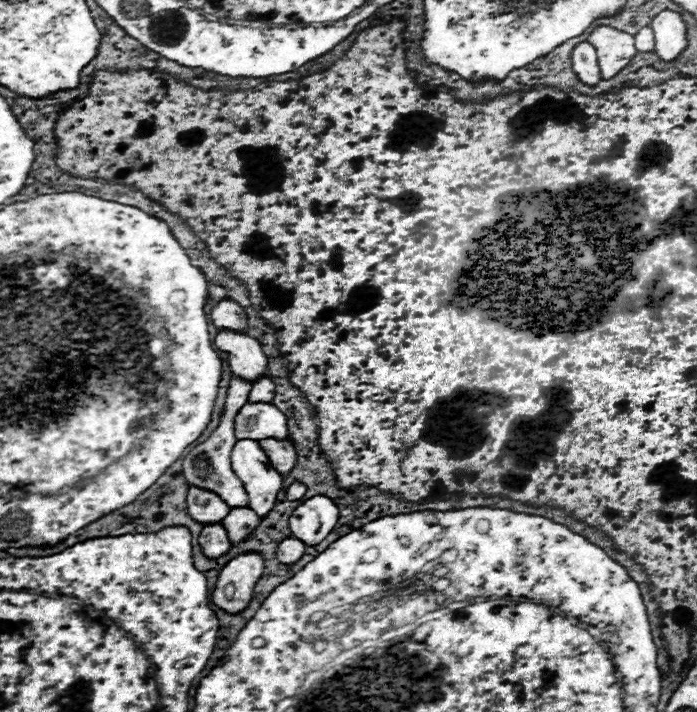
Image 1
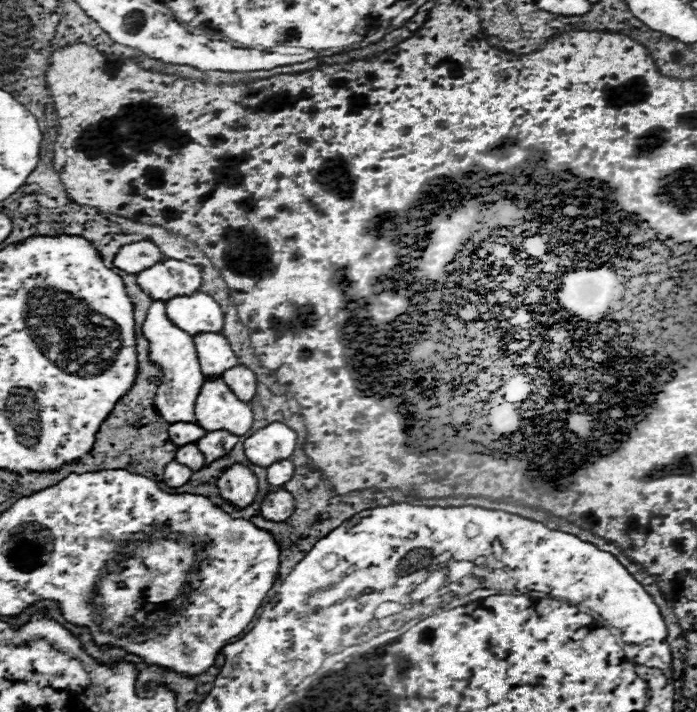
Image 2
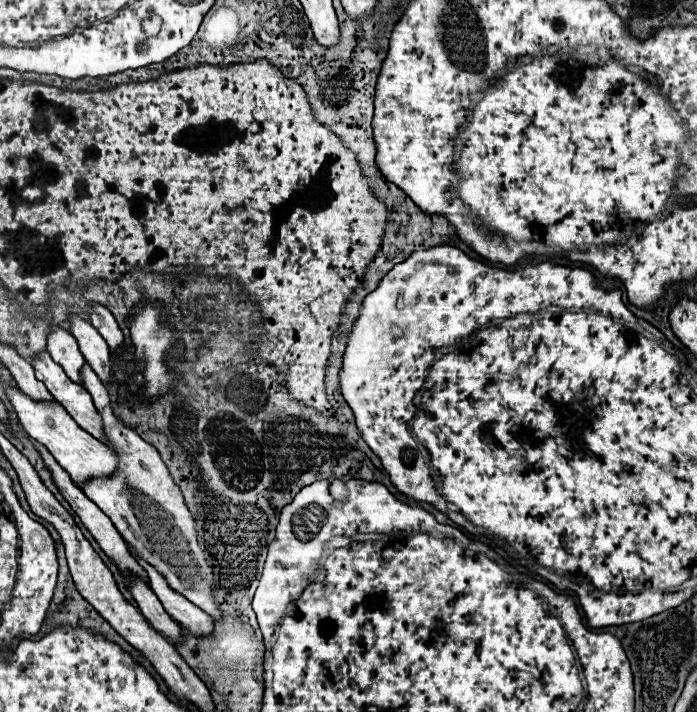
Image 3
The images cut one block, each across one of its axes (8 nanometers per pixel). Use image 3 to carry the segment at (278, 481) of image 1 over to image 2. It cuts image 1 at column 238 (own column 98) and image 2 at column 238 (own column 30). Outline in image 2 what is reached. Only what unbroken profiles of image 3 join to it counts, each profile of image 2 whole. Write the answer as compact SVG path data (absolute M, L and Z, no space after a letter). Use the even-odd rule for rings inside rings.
M204 380L202 386L202 394L198 396L196 402L196 418L200 422L200 426L206 432L214 432L214 430L228 430L234 436L244 436L250 428L252 428L252 410L248 404L244 404L242 400L238 400L230 388L224 384L224 380Z

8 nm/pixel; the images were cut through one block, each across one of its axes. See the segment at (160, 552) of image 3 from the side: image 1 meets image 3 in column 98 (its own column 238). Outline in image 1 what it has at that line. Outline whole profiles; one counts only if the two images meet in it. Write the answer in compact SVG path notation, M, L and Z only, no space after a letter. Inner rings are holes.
M232 376L230 388L228 388L228 396L226 396L226 404L224 404L224 414L220 418L220 426L216 428L216 432L206 442L202 442L196 448L192 448L186 454L184 464L182 464L184 466L182 468L182 474L184 474L186 484L198 486L202 490L208 490L208 492L218 494L230 508L244 508L244 506L248 506L248 494L244 490L244 484L238 480L238 476L234 474L232 464L230 464L232 448L236 444L234 420L236 420L236 414L240 412L240 408L248 402L248 394L250 394L250 384L248 382L242 382L236 376Z

